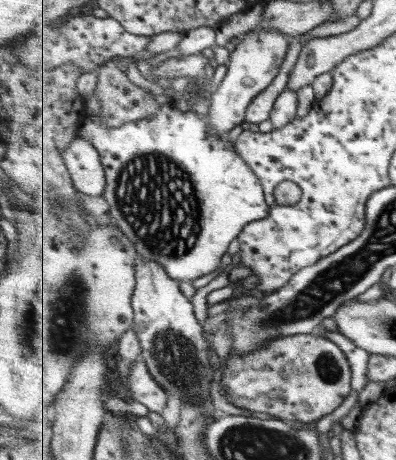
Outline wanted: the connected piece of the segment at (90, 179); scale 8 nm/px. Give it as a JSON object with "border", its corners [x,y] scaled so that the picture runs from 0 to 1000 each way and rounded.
{"border":[[[192,300],[162,326],[162,350],[199,417],[232,428],[263,424],[273,396],[253,328],[222,302]]]}

